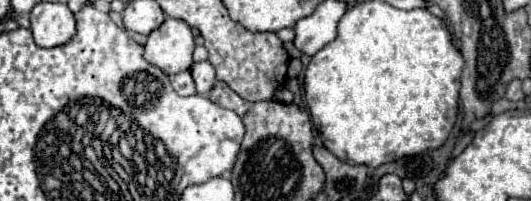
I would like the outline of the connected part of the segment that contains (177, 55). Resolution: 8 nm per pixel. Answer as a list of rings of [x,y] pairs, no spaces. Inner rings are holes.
[[[166,18],[164,24],[156,28],[144,44],[144,58],[168,76],[190,70],[192,52],[192,30],[176,18]]]

